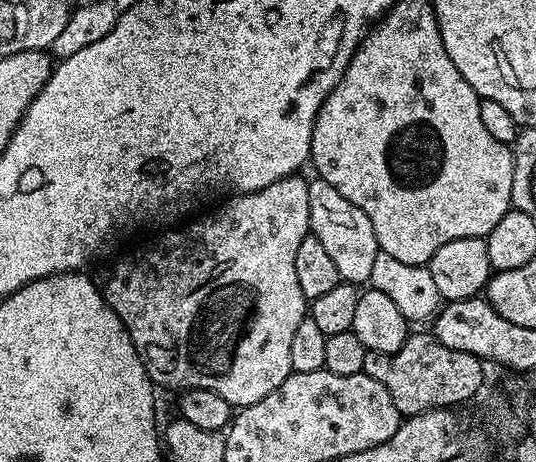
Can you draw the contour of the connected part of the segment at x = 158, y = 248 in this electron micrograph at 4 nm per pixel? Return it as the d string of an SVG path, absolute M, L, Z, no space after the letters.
M302 175L285 177L268 187L264 187L255 193L238 193L231 201L226 201L215 213L210 213L207 217L202 217L199 221L191 220L187 229L182 229L179 233L170 233L167 237L162 237L151 249L142 249L139 253L130 253L127 257L122 257L114 265L114 270L110 273L110 278L104 284L104 296L106 304L116 311L120 323L128 331L136 351L142 356L142 362L146 368L146 373L155 386L166 389L207 389L216 391L220 399L224 399L232 407L241 407L260 403L264 395L276 391L284 379L288 379L292 372L292 338L300 323L308 316L308 302L304 291L300 291L300 283L296 280L296 251L300 248L300 243L304 243L306 237L311 236L310 216L308 215L308 187L310 181L302 178Z

